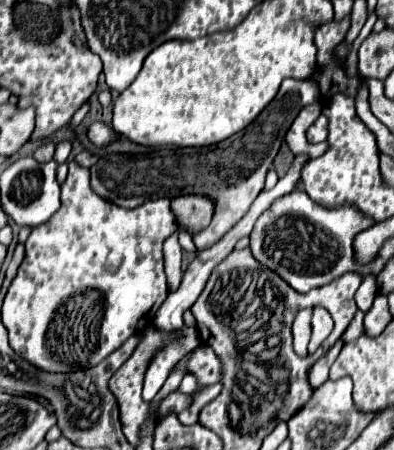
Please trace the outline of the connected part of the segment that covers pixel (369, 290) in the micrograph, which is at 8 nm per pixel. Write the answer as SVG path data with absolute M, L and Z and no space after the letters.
M369 275L369 277L365 277L365 279L363 279L361 287L359 287L359 289L357 289L357 293L355 293L355 303L357 303L359 311L367 313L367 311L371 309L373 299L375 299L375 293L377 293L375 277L373 277L373 275Z

